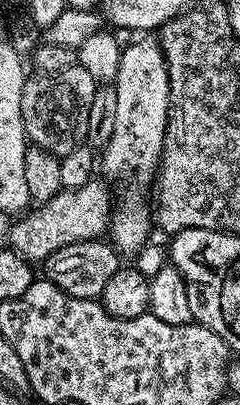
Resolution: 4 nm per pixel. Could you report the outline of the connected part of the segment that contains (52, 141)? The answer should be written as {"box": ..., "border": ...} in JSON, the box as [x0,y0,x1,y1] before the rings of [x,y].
{"box":[21,64,99,158],"border":[[[76,64],[54,73],[38,72],[23,83],[21,92],[21,118],[30,146],[63,158],[78,148],[87,135],[87,119],[91,99],[99,87],[83,66]]]}

